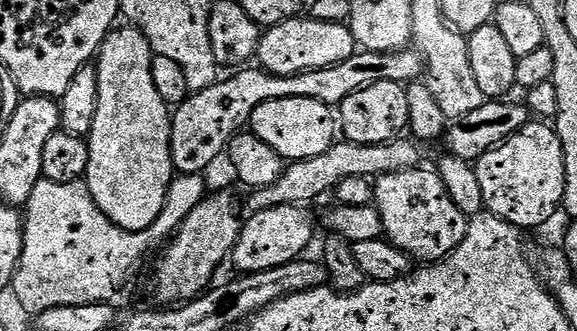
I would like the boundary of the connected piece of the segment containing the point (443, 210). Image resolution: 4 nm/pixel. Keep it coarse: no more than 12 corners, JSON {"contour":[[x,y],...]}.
{"contour":[[439,172],[374,181],[384,237],[416,263],[449,257],[470,218]]}

